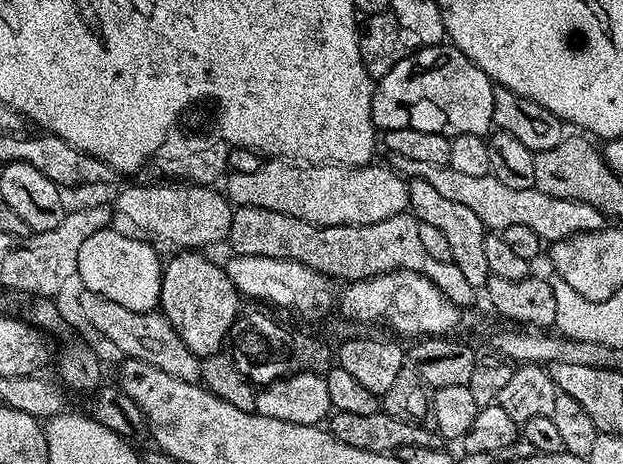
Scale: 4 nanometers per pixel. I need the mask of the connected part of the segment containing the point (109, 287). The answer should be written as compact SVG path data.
M115 229L96 231L81 244L77 280L82 280L81 288L85 292L104 295L104 299L112 299L112 303L120 303L120 307L128 307L128 311L155 312L160 305L163 258L158 258L149 240L141 236L129 237Z

